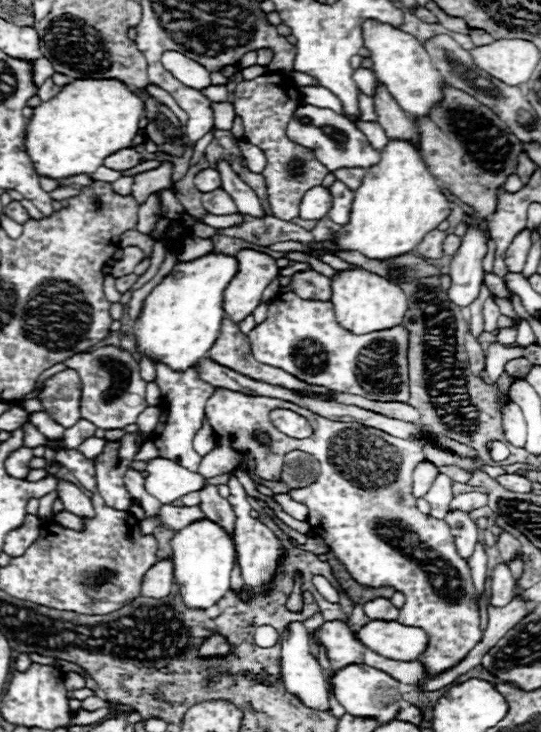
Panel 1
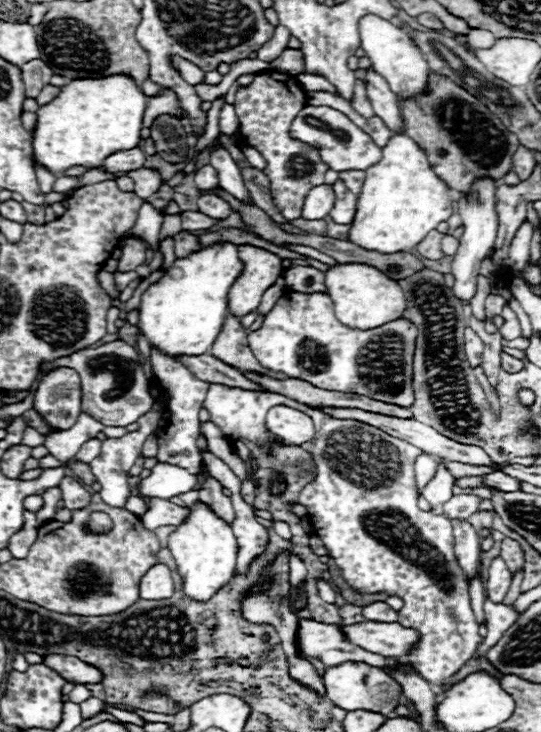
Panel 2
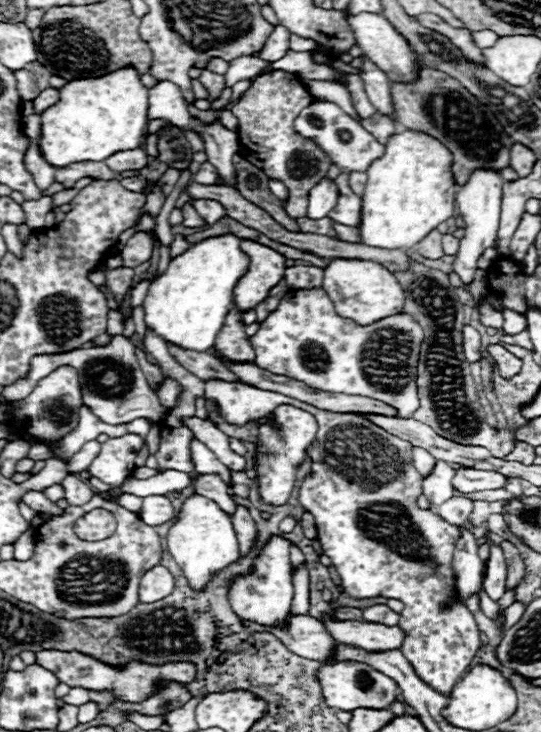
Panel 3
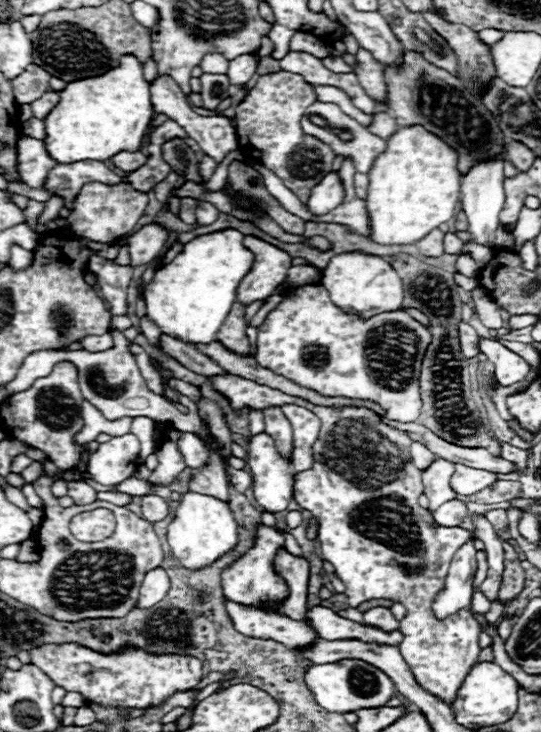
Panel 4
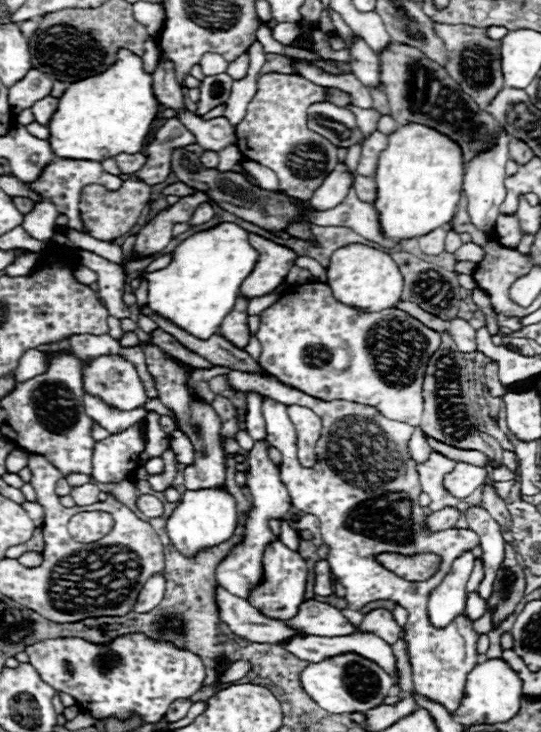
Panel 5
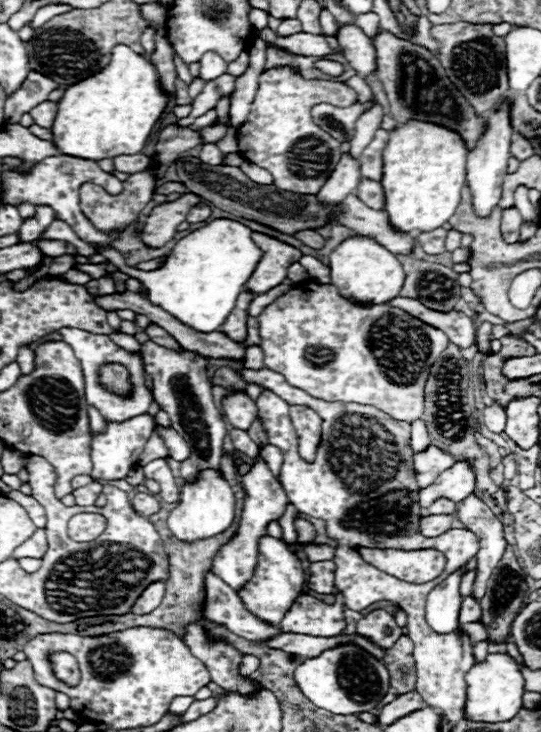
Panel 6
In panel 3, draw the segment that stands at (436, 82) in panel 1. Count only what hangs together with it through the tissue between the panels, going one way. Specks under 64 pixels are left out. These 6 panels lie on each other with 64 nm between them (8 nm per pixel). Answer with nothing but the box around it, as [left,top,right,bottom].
[348,13,416,82]

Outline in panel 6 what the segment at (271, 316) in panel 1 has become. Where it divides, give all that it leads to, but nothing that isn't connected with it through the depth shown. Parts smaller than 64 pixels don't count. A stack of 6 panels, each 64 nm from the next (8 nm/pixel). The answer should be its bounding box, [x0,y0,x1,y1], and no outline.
[258,280,450,422]

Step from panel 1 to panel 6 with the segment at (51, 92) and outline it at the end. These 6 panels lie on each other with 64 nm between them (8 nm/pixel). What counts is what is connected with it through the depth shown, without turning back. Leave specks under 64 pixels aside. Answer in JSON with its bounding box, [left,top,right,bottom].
[30,100,58,128]

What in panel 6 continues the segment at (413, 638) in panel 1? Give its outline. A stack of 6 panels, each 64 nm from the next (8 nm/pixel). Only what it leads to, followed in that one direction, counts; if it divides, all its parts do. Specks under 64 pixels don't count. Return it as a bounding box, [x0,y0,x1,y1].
[280,594,346,636]

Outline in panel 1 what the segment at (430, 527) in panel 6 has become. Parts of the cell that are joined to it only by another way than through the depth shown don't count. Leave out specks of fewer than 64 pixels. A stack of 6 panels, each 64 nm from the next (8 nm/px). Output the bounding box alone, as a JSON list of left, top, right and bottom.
[448,492,488,512]

